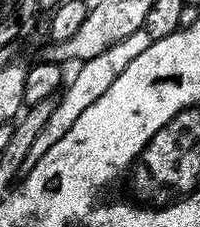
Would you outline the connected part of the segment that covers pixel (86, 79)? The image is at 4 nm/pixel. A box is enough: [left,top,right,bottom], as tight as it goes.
[21,29,150,172]

